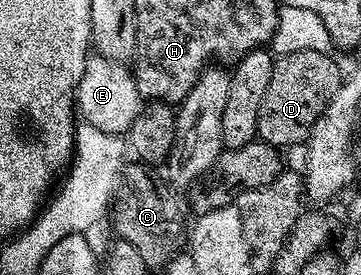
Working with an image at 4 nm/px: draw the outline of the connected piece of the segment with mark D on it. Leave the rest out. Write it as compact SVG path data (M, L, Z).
M297 50L275 60L265 98L259 107L257 136L260 141L274 146L306 141L311 135L311 127L341 83L341 69L331 58L328 53L317 50Z

